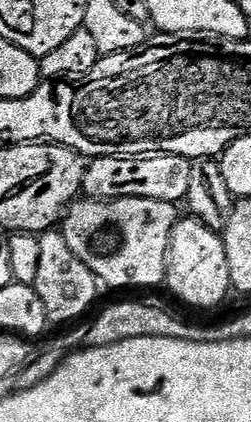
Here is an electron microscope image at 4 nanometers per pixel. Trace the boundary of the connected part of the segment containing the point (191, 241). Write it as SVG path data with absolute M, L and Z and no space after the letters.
M188 215L177 220L172 229L172 242L168 248L168 271L166 274L167 288L172 288L176 297L181 297L188 305L197 305L200 309L212 309L227 299L232 289L230 283L230 267L226 267L226 251L224 238L217 230L206 227L197 217Z

